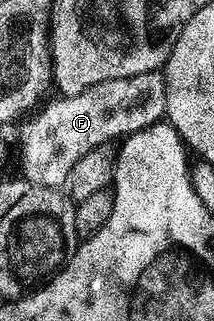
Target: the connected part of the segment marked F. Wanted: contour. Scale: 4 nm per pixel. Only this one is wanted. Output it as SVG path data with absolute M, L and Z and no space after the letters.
M160 71L130 75L126 79L106 79L106 83L94 83L94 87L82 91L82 95L60 95L55 99L57 101L50 102L19 126L24 143L23 180L39 185L67 186L70 167L74 167L86 151L142 131L163 122L166 117L166 83Z

